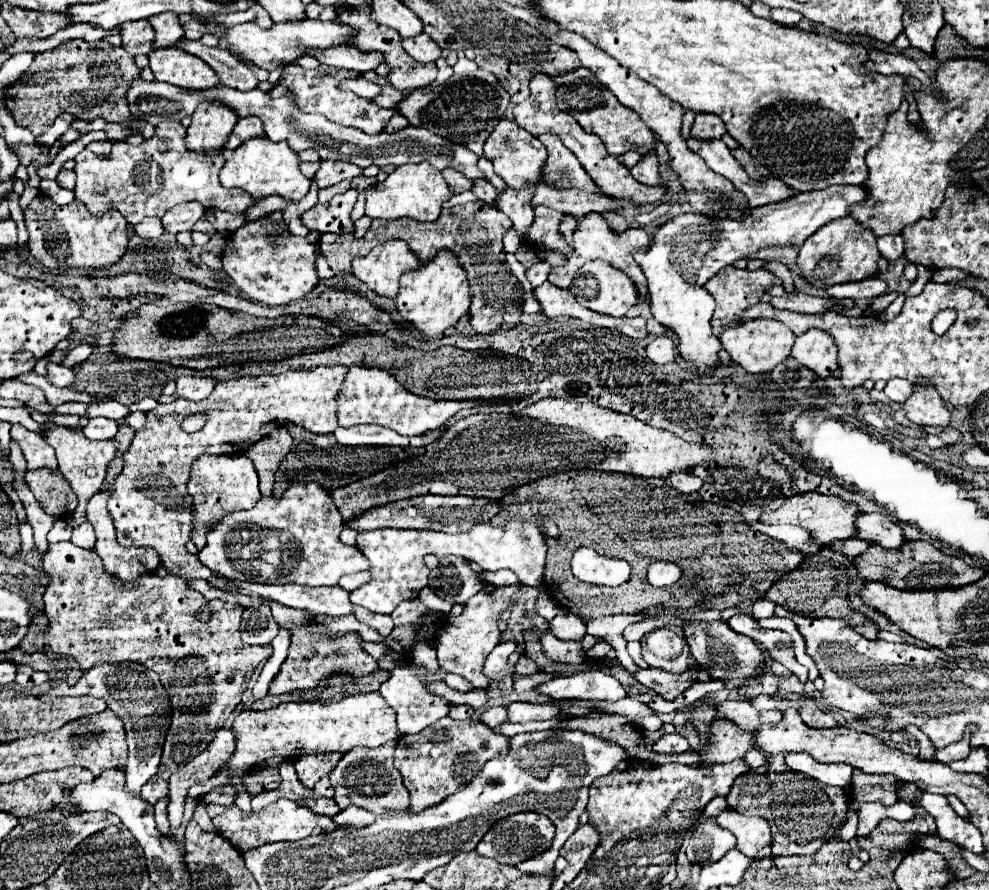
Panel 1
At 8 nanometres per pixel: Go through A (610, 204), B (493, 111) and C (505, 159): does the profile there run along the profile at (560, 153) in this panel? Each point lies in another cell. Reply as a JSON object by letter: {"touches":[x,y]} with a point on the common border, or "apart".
{"A":{"touches":[566,189]},"B":"apart","C":{"touches":[544,159]}}

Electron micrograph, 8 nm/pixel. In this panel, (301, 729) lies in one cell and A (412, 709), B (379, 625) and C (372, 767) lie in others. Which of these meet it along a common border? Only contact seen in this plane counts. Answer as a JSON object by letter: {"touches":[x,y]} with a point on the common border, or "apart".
{"A":{"touches":[393,709]},"B":"apart","C":{"touches":[353,748]}}

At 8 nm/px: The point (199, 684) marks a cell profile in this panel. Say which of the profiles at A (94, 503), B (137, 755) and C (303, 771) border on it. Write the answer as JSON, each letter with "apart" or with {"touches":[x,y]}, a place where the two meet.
{"A":{"touches":[113,573]},"B":{"touches":[168,700]},"C":"apart"}

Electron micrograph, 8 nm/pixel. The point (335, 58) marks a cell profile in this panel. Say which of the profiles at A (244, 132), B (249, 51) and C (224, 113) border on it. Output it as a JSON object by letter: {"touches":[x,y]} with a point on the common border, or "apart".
{"A":"apart","B":{"touches":[329,48]},"C":"apart"}

